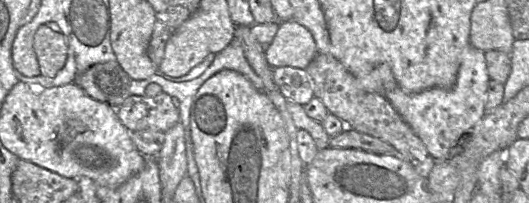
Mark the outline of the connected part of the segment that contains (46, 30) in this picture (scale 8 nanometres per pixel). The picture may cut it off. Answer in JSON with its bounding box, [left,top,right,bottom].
[33,25,67,78]

